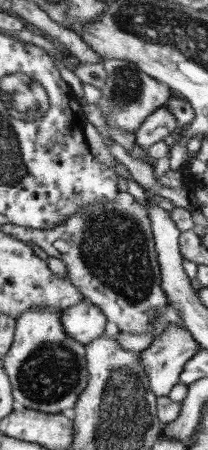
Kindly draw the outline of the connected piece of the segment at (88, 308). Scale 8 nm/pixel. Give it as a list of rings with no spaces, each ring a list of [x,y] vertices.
[[[87,298],[63,312],[63,319],[65,332],[85,345],[103,336],[108,321],[101,307]]]

